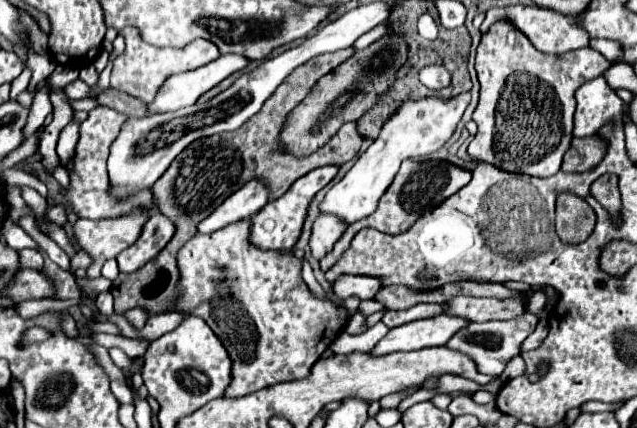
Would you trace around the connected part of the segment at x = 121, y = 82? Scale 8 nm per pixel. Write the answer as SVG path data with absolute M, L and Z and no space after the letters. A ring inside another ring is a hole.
M135 27L121 29L121 35L125 37L125 51L119 57L115 57L115 61L113 61L111 87L119 89L119 91L125 91L131 97L141 99L143 103L151 103L151 99L155 99L159 87L163 85L163 81L167 77L194 70L220 56L218 47L207 39L196 39L183 48L163 47L161 49L161 47L153 47L153 45L145 43L139 37L139 31ZM133 77L135 77L135 83L133 83Z

